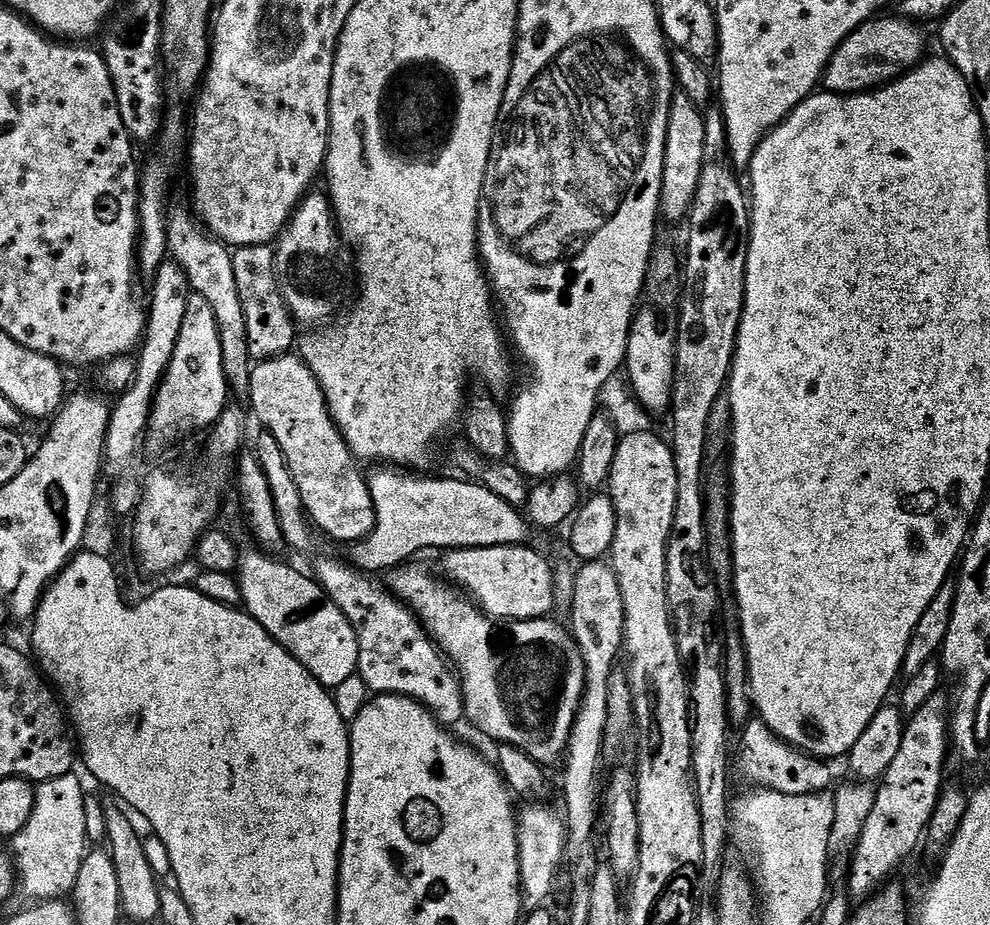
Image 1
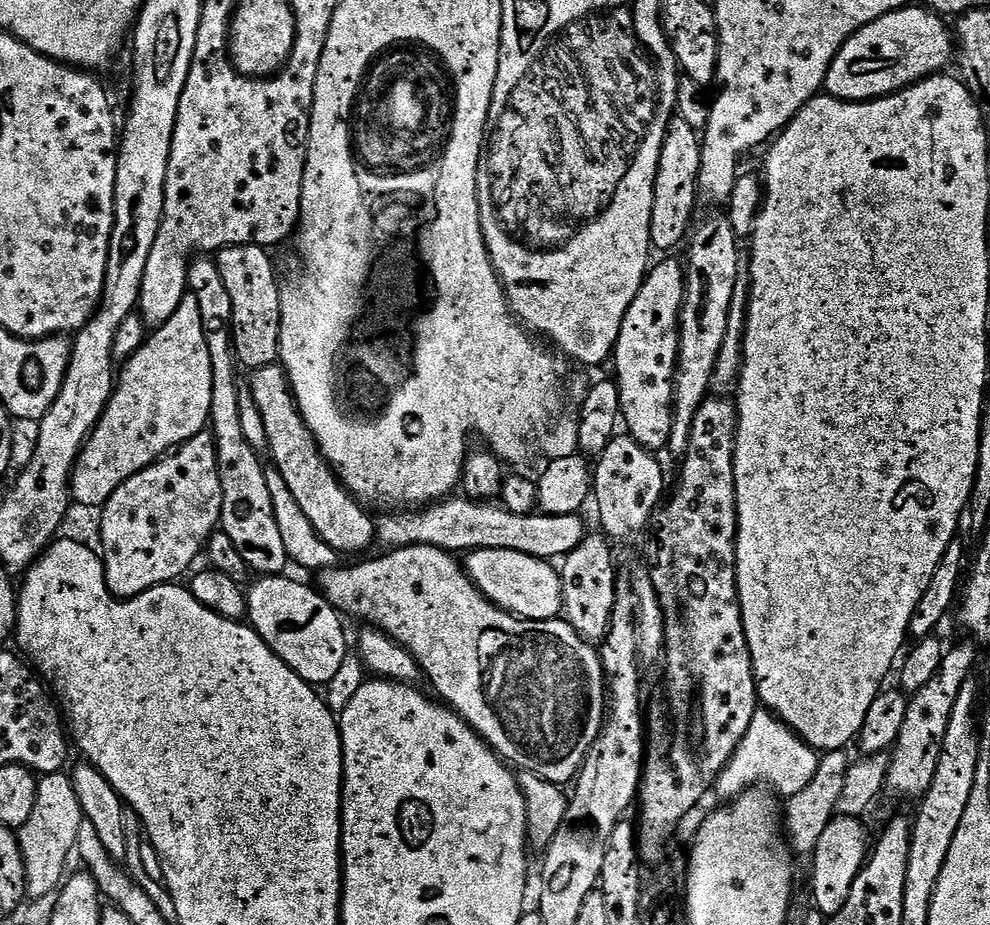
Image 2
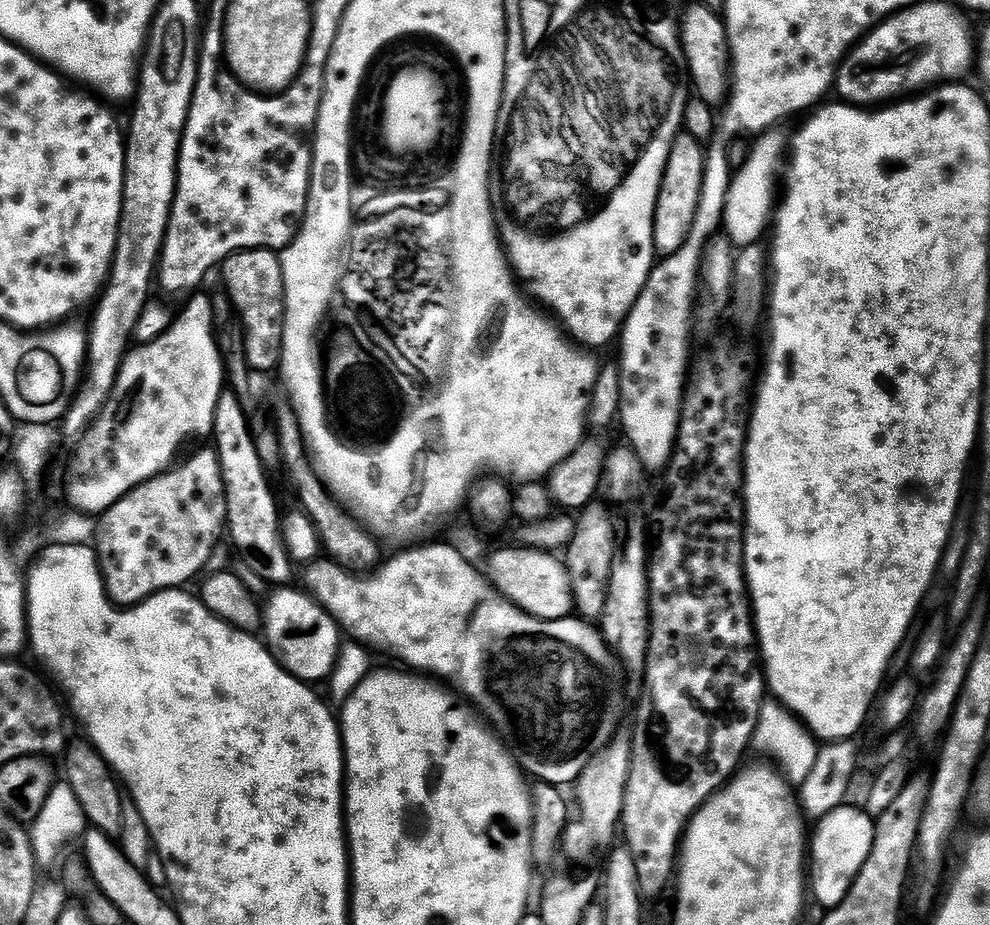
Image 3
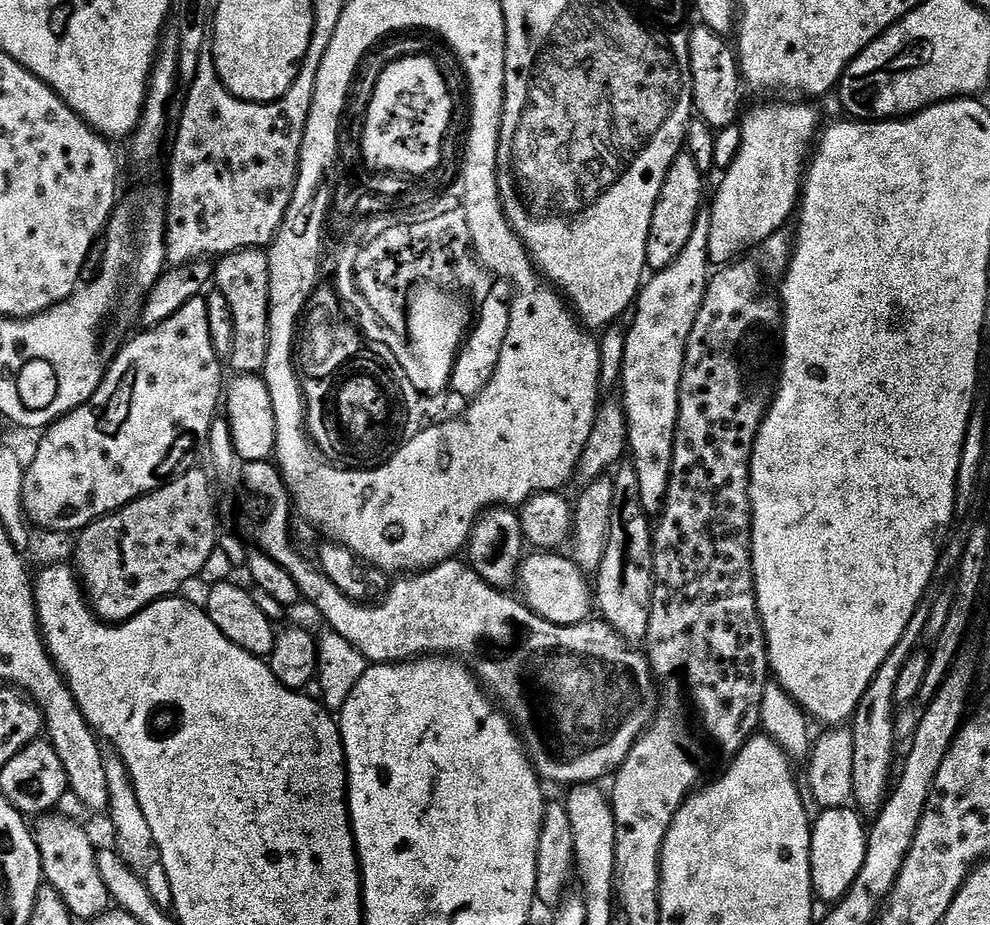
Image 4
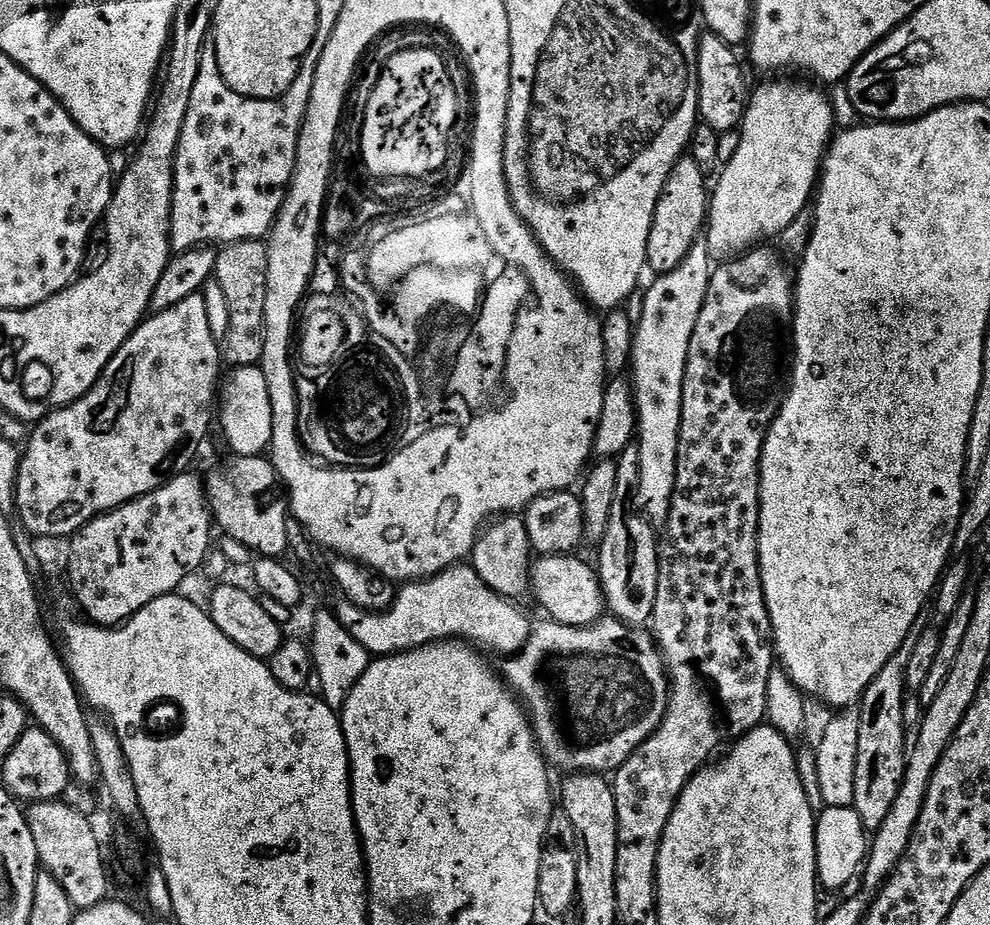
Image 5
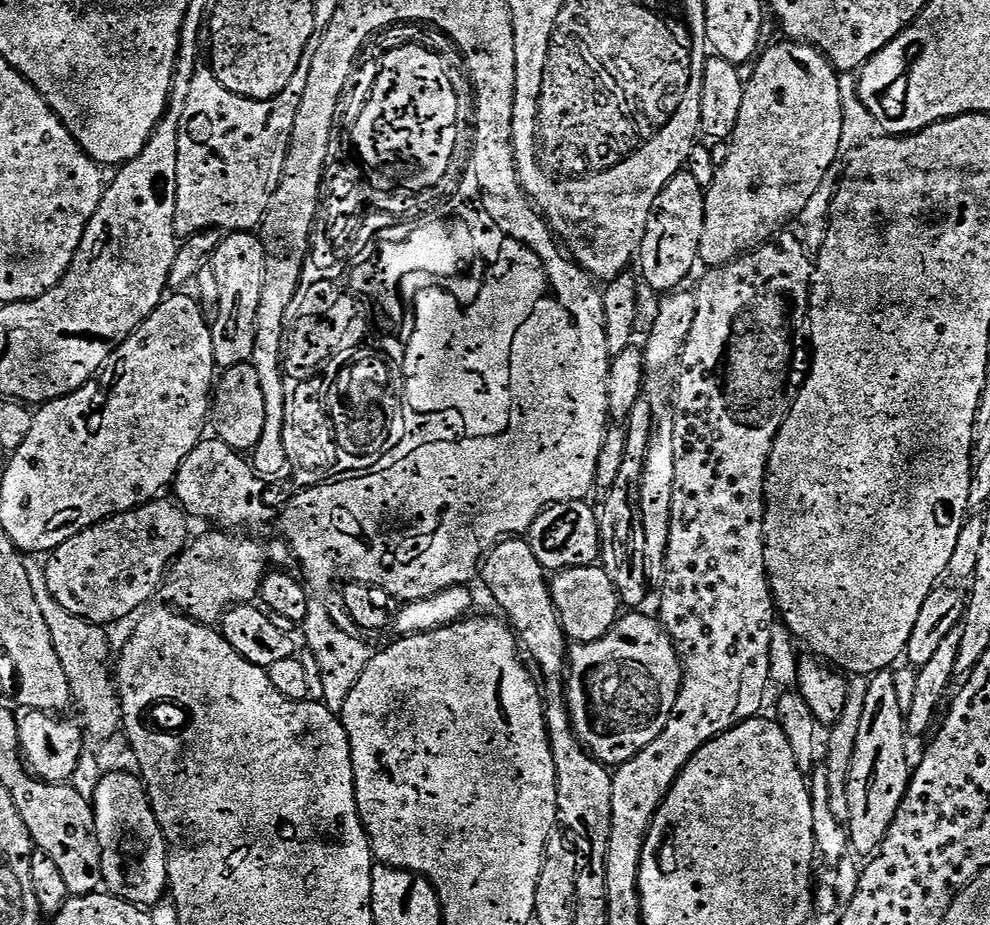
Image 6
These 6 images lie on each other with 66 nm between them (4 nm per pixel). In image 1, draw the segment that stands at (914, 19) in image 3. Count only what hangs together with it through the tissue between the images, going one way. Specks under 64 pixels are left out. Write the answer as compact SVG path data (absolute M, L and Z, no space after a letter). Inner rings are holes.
M903 18L880 19L869 20L836 47L822 81L827 91L841 94L870 92L903 76L906 70L915 68L925 59L924 36L915 23Z

